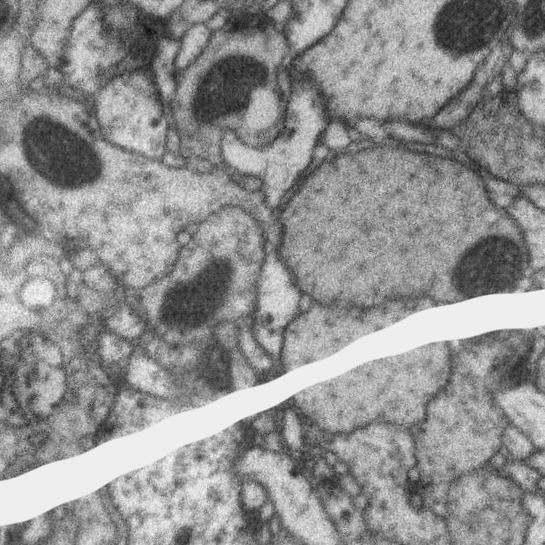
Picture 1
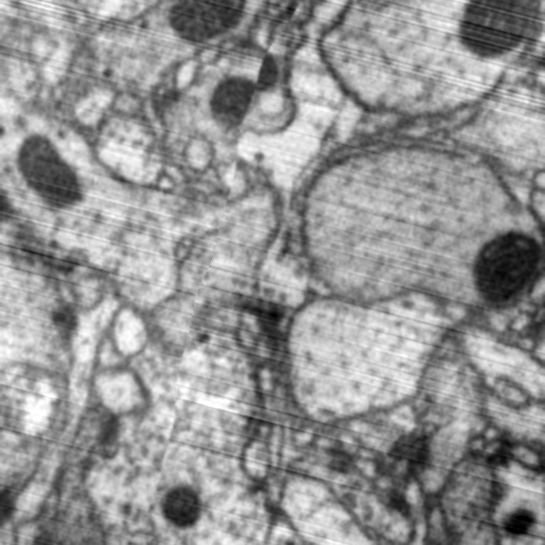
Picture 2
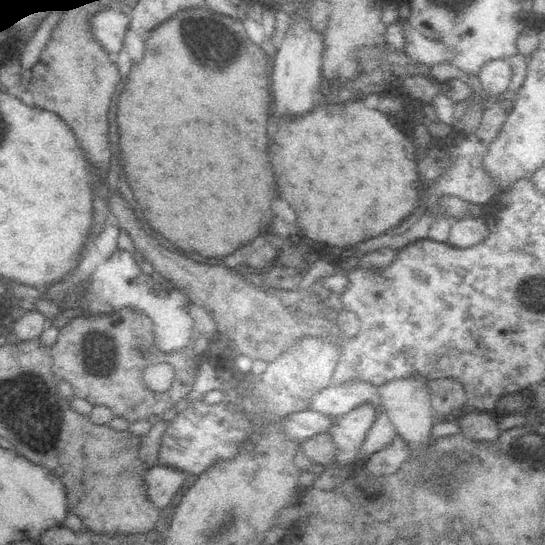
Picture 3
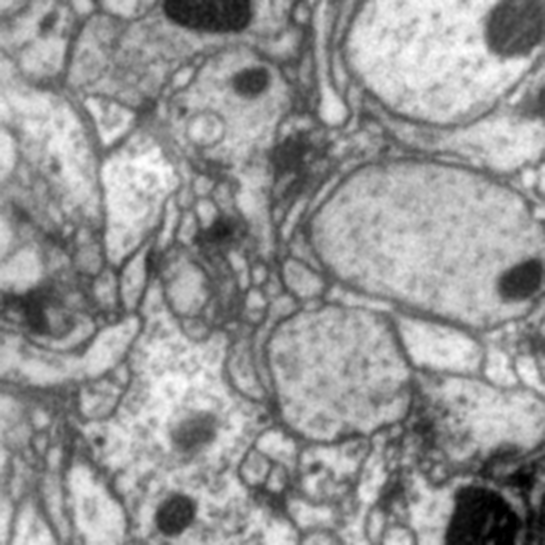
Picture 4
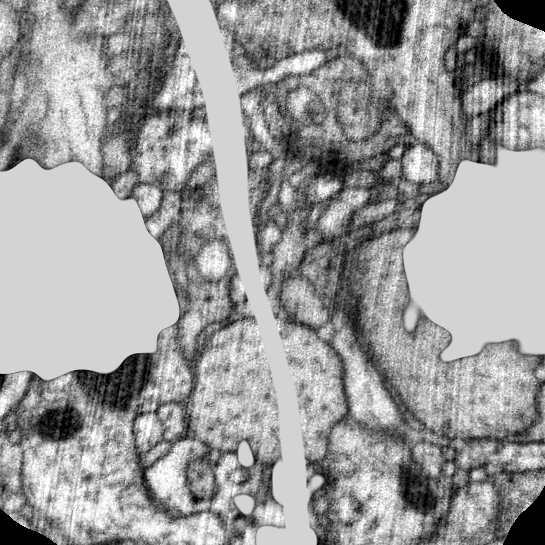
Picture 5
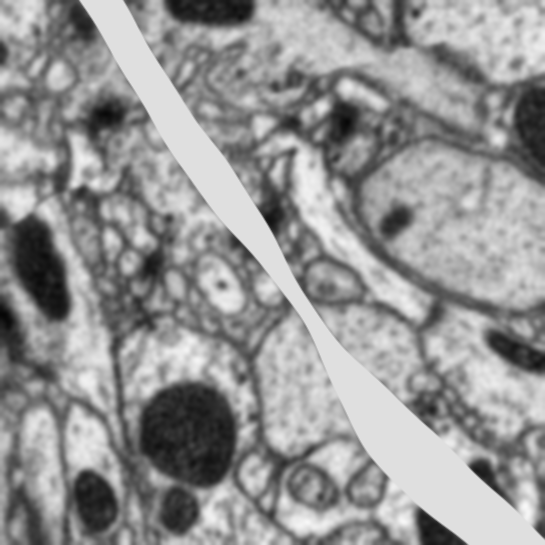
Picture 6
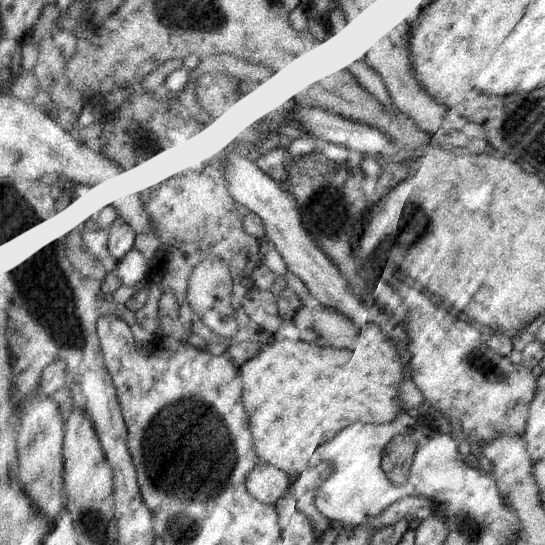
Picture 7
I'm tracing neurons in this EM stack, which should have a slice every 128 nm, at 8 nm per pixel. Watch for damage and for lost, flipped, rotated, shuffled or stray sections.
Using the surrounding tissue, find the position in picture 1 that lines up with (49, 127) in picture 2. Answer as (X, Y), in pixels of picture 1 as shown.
(52, 102)

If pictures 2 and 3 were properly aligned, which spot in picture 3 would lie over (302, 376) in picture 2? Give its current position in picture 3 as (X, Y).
(379, 215)

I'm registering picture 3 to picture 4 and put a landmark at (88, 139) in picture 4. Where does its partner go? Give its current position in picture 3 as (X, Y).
(199, 488)

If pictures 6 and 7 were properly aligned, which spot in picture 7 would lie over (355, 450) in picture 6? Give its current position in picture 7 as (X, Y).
(383, 434)

